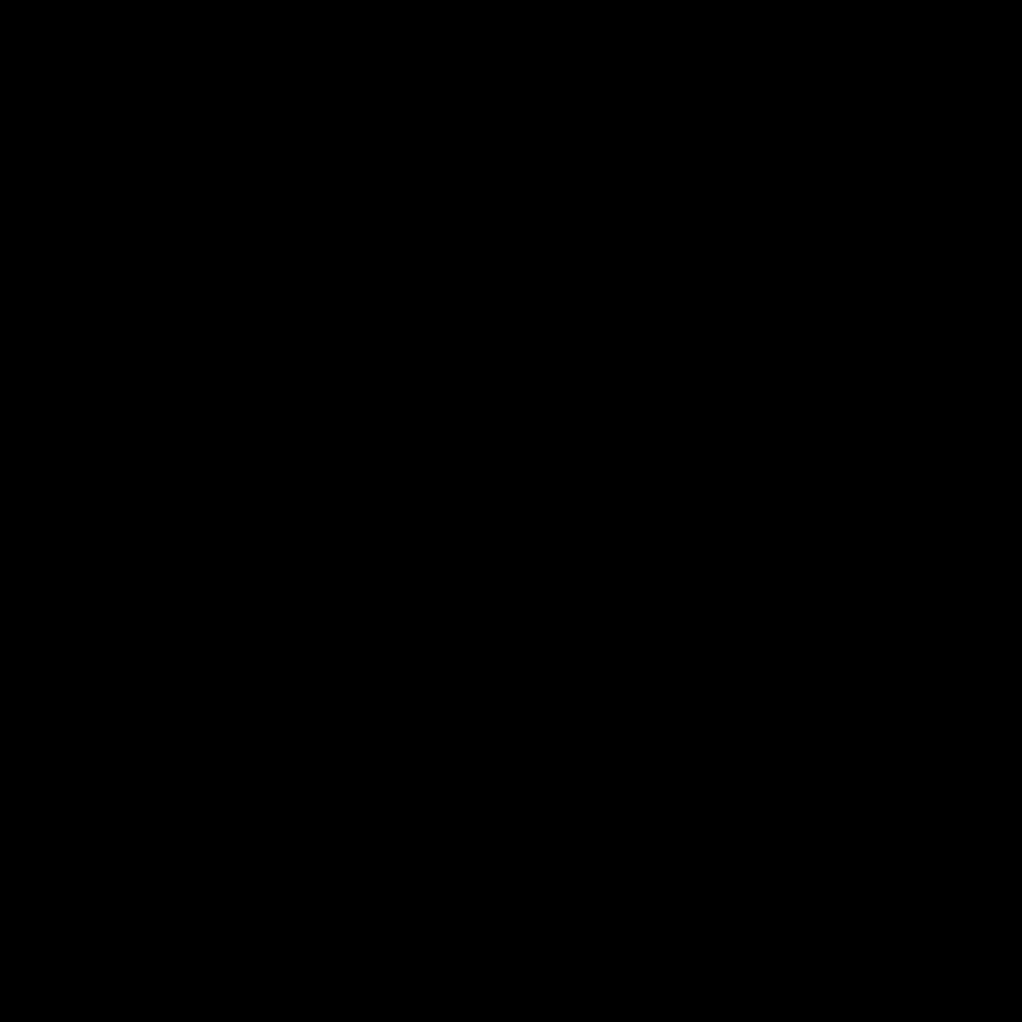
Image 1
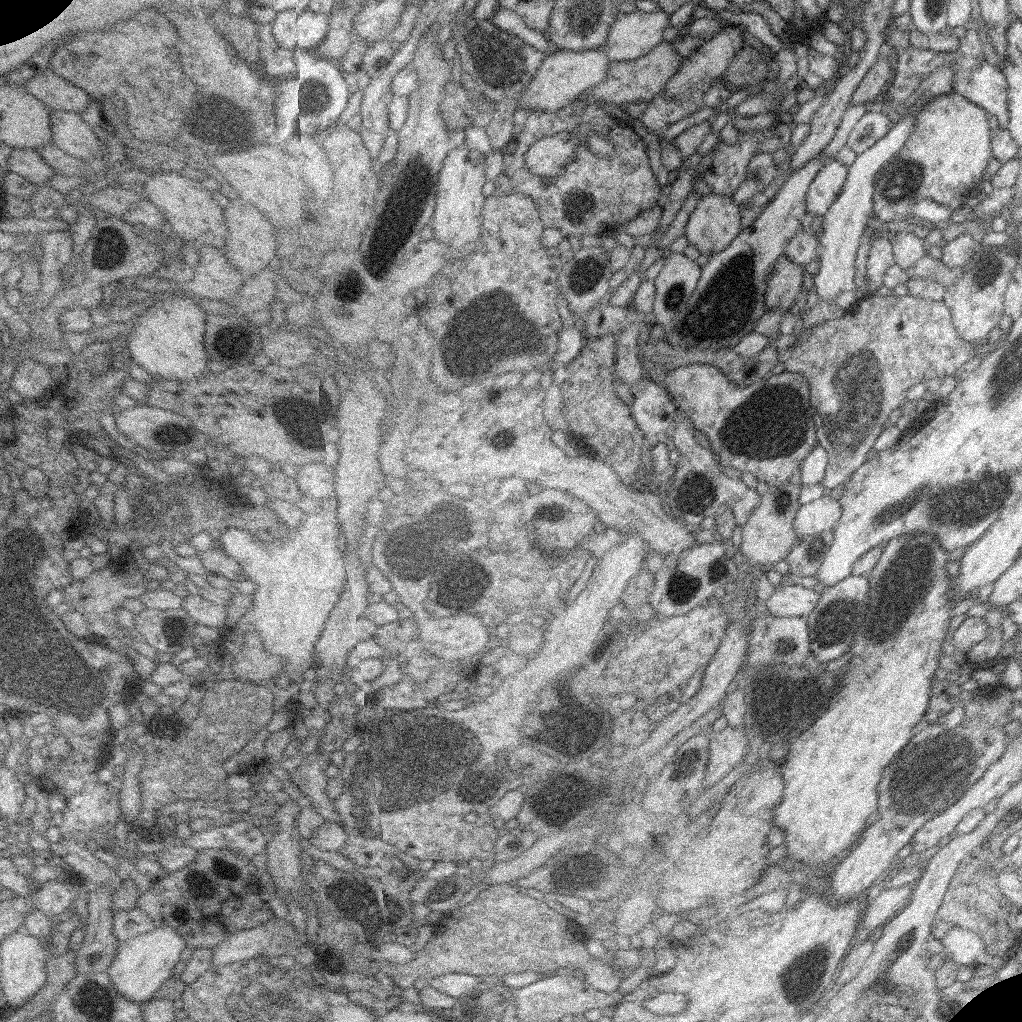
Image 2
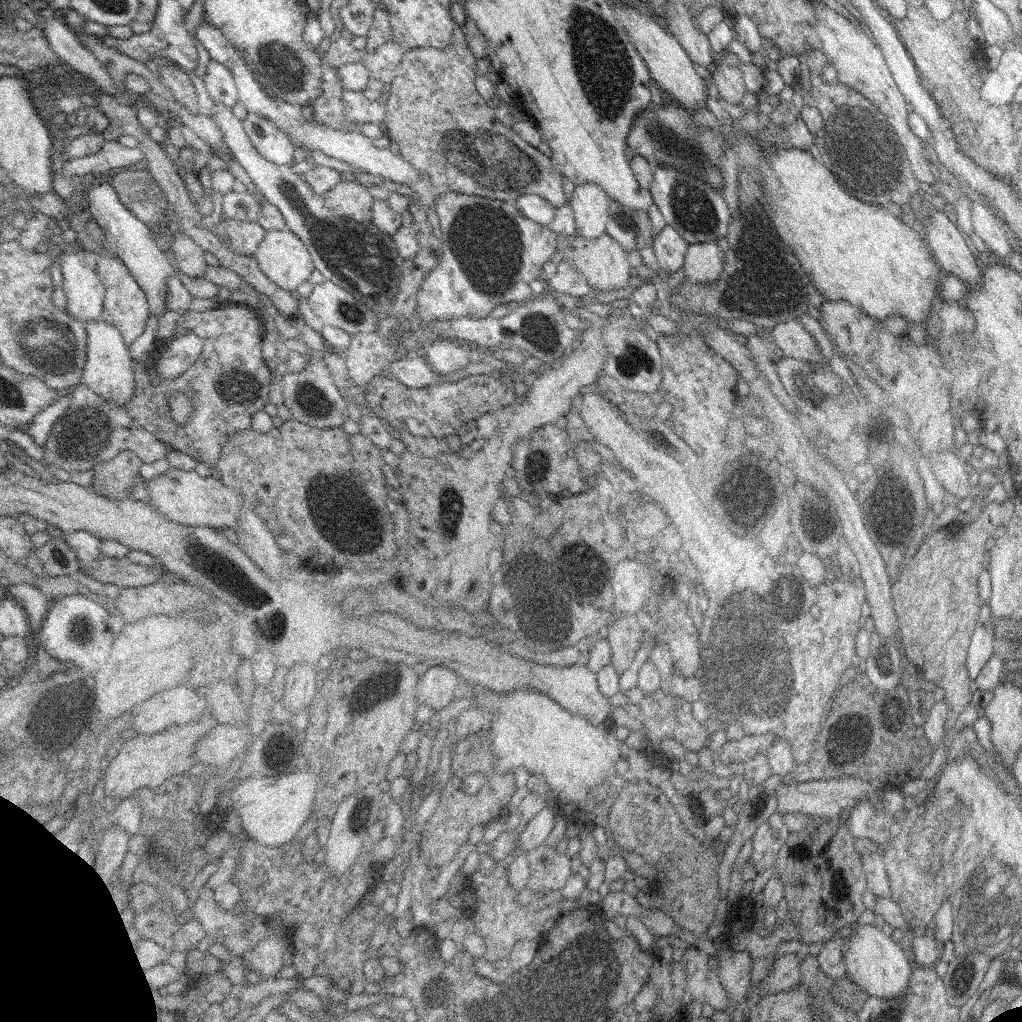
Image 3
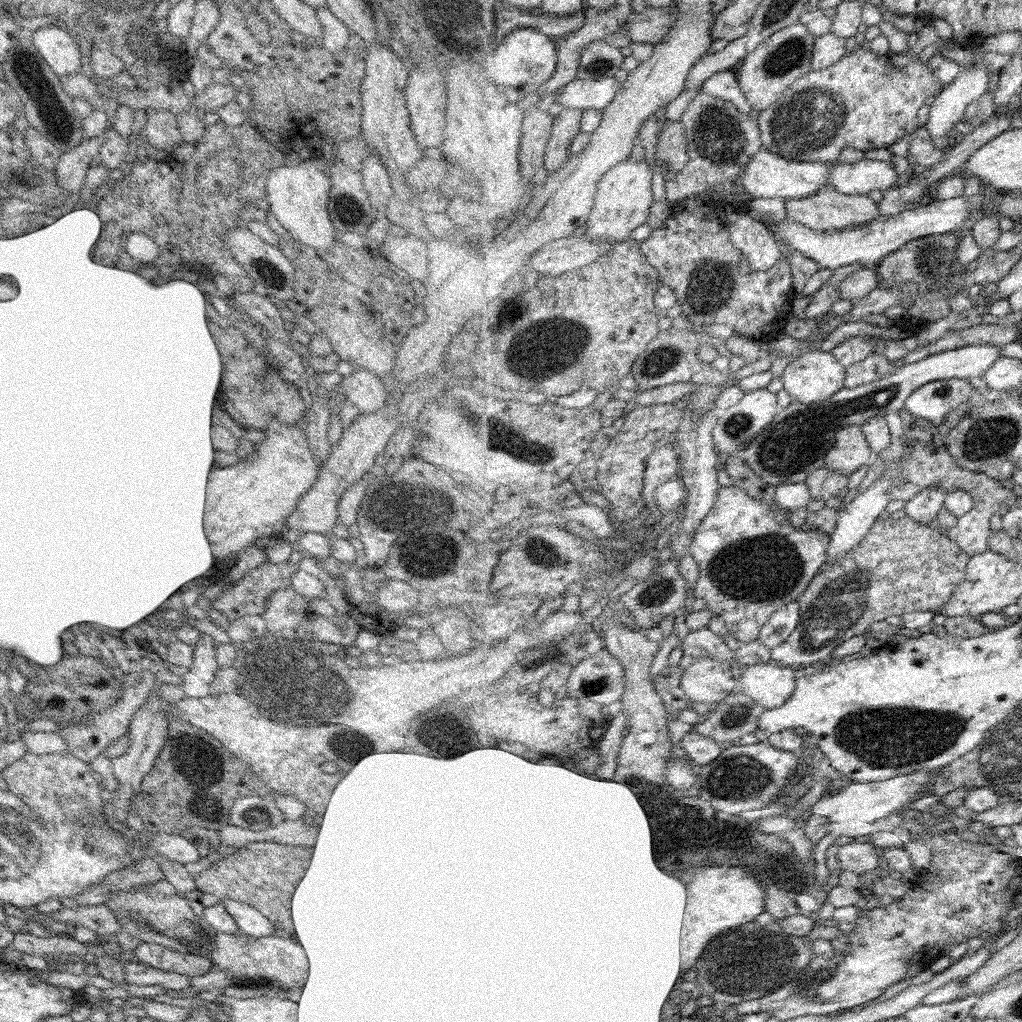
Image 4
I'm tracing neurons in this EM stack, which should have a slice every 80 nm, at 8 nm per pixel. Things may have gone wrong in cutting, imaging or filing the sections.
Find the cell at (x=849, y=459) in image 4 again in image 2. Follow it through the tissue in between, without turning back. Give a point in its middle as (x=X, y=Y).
(x=786, y=277)

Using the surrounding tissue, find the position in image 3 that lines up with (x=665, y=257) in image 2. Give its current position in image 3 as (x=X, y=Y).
(x=304, y=313)

